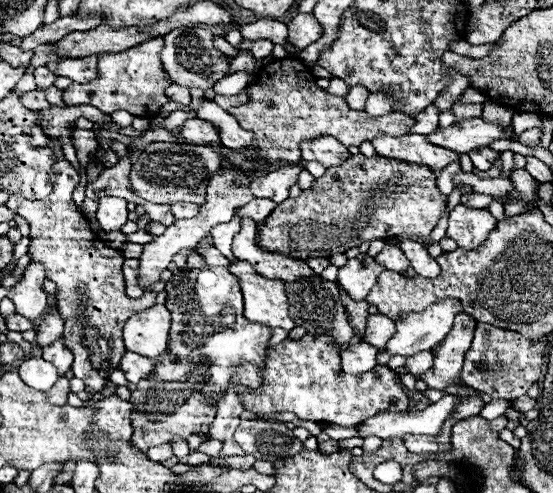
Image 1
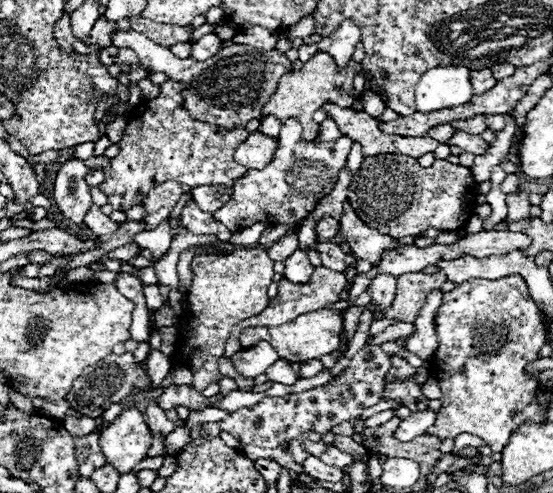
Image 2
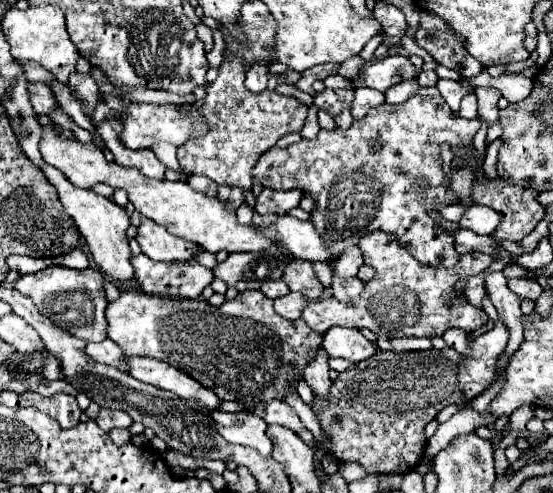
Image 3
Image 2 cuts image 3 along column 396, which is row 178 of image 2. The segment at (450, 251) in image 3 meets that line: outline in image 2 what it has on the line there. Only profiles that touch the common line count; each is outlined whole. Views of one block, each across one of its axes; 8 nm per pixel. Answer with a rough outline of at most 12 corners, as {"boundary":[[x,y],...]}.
{"boundary":[[182,86],[126,114],[98,186],[128,210],[158,184],[232,186],[246,128],[184,110]]}

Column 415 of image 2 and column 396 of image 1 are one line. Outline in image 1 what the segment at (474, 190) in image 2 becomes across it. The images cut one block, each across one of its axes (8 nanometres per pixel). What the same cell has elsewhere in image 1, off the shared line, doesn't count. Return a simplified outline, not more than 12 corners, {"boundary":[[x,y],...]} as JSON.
{"boundary":[[356,154],[260,224],[306,260],[446,212],[432,168]]}

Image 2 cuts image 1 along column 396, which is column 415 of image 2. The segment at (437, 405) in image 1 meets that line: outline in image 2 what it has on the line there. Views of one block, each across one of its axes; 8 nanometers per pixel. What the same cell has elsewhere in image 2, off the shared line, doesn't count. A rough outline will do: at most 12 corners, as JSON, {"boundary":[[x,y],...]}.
{"boundary":[[412,412],[396,430],[400,442],[422,436],[436,420],[436,412]]}

